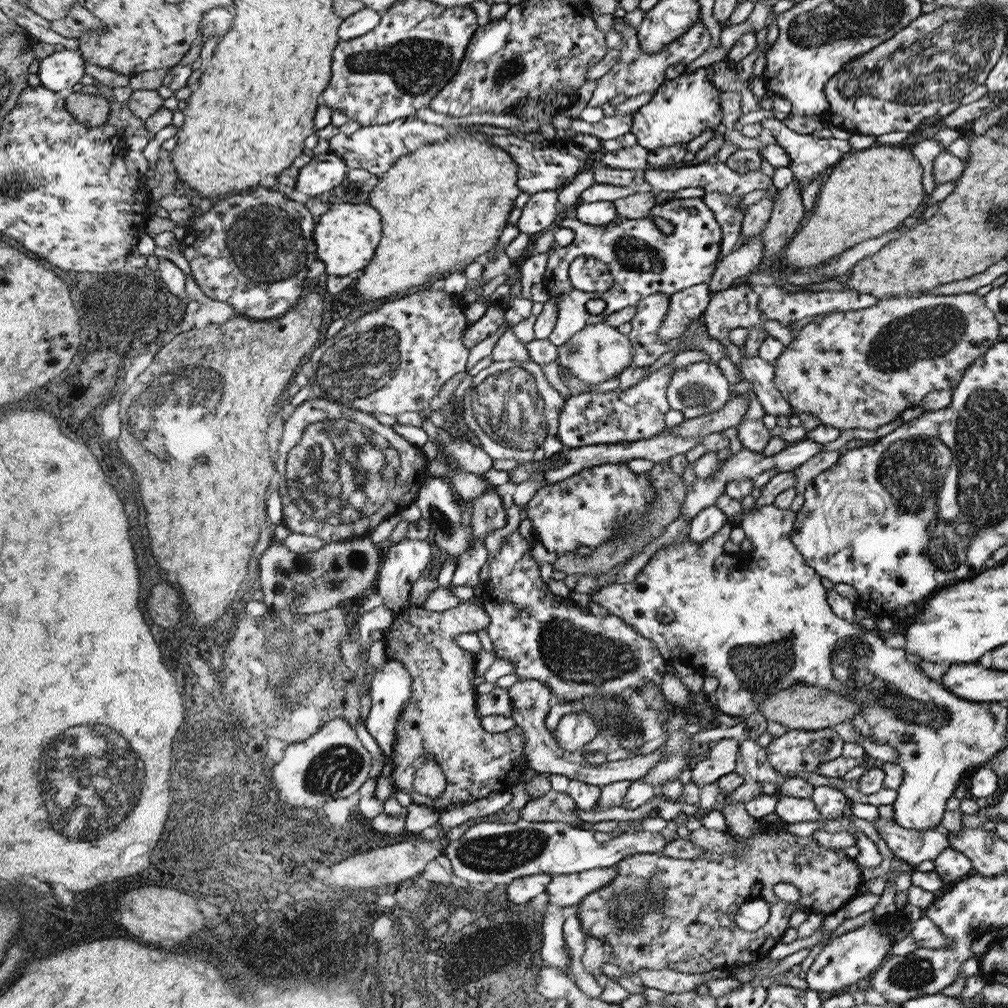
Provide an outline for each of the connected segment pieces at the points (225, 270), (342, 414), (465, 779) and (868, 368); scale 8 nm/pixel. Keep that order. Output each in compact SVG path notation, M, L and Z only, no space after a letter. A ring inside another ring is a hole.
M262 186L252 189L250 192L245 192L240 195L234 195L223 200L213 203L211 209L206 213L200 215L189 227L186 228L185 238L181 241L184 257L190 263L191 274L193 274L196 284L199 289L208 298L220 300L220 302L228 302L239 316L245 316L248 319L262 320L262 319L275 319L278 316L284 315L296 303L302 294L304 288L304 278L306 278L307 270L310 270L310 264L316 261L316 241L314 240L314 218L310 212L306 212L308 208L304 208L302 203L294 202L286 198L286 194L276 194L270 189L264 189Z
M322 398L306 400L303 404L294 408L292 416L285 421L282 434L280 442L282 450L276 462L276 468L280 472L278 489L283 504L283 524L292 533L317 536L325 540L326 543L369 537L380 522L388 517L398 518L400 511L410 506L418 498L420 487L424 484L426 478L425 472L428 470L429 460L420 447L410 444L408 440L404 440L402 436L394 432L391 426L384 424L384 420L377 420L371 413L362 412L346 405L330 402Z
M471 601L460 602L458 606L444 612L428 612L420 606L409 606L395 616L383 639L387 644L386 656L391 660L402 662L413 678L411 697L394 727L396 739L395 749L391 753L393 760L391 780L399 791L406 792L416 804L442 810L451 804L474 802L492 792L510 790L524 775L527 767L523 757L524 747L527 745L524 730L516 725L502 734L490 733L482 728L482 720L475 709L477 694L474 694L472 686L476 655L468 652L468 649L458 647L454 641L456 636L476 633L488 628L490 624L491 618L488 617L482 601L477 606ZM427 754L433 754L433 759L440 765L446 777L446 790L436 798L424 796L416 792L413 787L416 771L427 761Z
M924 293L917 297L887 297L880 299L868 308L860 308L860 310L849 310L846 312L830 311L823 315L816 315L811 322L797 332L797 336L792 342L784 347L783 354L774 362L774 384L781 396L788 401L792 407L800 412L812 414L822 425L832 426L838 430L850 430L850 428L866 428L866 430L878 430L880 426L892 422L901 416L906 408L919 406L923 399L930 393L935 391L954 389L960 382L964 371L969 364L982 356L988 348L990 348L998 340L1001 340L999 329L1000 324L992 312L988 308L983 296L974 293L959 293L948 295L930 295Z

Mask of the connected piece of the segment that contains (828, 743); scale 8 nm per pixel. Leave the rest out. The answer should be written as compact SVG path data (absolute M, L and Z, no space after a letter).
M826 728L818 731L792 730L787 731L773 741L765 749L770 764L783 776L792 776L794 772L817 772L817 768L823 763L838 758L842 754L842 738L836 730Z

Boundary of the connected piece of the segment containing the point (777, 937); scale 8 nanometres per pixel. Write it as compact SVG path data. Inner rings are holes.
M760 820L760 826L762 831L755 837L744 838L740 836L732 836L737 839L737 841L742 841L746 843L750 849L748 851L748 857L730 857L728 855L718 855L717 853L708 852L704 857L698 857L698 859L680 859L668 857L661 853L642 853L633 854L632 856L627 856L624 860L620 861L617 865L617 875L616 880L612 880L612 884L608 886L600 887L597 891L587 894L578 905L575 906L578 918L580 919L583 931L589 936L595 936L598 940L601 940L604 946L609 946L611 948L611 955L609 956L608 962L618 965L622 970L624 976L631 976L636 974L638 970L662 970L663 968L670 968L676 970L676 972L684 972L684 974L702 974L710 970L727 969L734 970L739 967L744 967L745 965L751 965L756 960L761 960L764 957L770 955L771 947L774 947L777 943L782 942L783 934L789 927L789 920L792 914L798 909L804 909L806 912L820 913L824 916L836 912L838 909L843 908L852 898L854 894L857 894L859 888L864 884L864 879L862 875L862 870L860 870L860 865L857 864L854 857L850 857L845 853L843 848L841 849L826 849L821 847L814 841L812 836L792 836L785 830L787 827L786 823L780 827L762 827L764 825L775 825L772 822L762 823ZM788 882L799 890L800 897L796 901L788 901L787 899L777 896L775 894L775 885L779 883ZM754 884L762 884L760 888L759 897L769 906L769 917L764 926L761 926L758 930L753 930L752 932L746 932L742 930L735 921L735 916L737 915L738 909L749 899L753 898L752 886Z

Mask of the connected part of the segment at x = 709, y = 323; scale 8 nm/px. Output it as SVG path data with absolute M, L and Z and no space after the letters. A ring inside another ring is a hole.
M749 283L729 286L711 295L710 302L703 312L703 322L708 334L714 340L719 340L725 348L725 356L736 367L739 366L741 350L739 346L732 344L729 332L735 328L754 328L762 326L763 319L758 310L759 294L752 291ZM744 304L746 312L738 314L738 306Z

